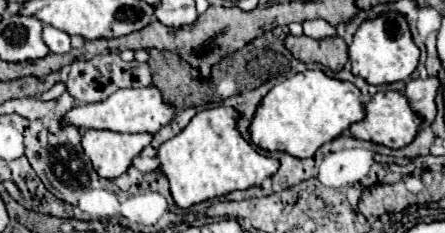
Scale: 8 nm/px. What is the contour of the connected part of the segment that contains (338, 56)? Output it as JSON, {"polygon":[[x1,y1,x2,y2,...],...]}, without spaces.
{"polygon":[[286,36,284,44,288,50,302,62,320,62,328,66,330,70,342,70,342,66,348,62,348,46,344,38,330,36,322,40,314,40,310,36]]}

